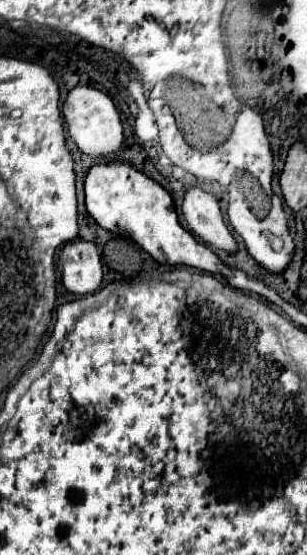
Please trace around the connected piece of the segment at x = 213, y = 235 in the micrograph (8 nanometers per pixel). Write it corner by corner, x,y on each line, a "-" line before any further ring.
200,187
188,189
182,201
182,213
192,233
198,235
204,243
236,253
236,241
226,227
218,207
218,199
212,193
202,191

